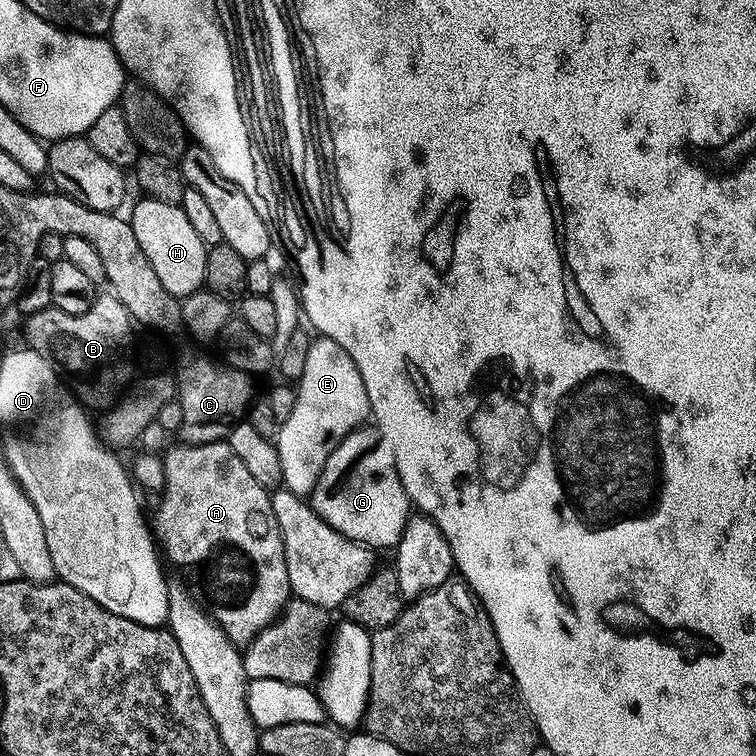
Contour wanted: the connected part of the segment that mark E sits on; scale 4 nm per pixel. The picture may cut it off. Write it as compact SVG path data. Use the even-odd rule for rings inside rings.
M320 336L309 343L306 370L302 370L302 378L295 389L294 410L290 418L279 425L274 443L282 462L283 487L296 496L308 498L326 466L326 458L330 458L336 445L353 428L361 427L369 419L370 409L358 366L354 366L350 354L328 336Z

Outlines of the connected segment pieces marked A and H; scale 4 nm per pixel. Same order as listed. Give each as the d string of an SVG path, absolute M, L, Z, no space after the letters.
M227 442L177 445L162 456L166 482L156 508L155 539L166 560L168 555L169 562L184 571L180 571L184 584L225 635L237 646L247 645L284 611L290 599L282 534L274 518L269 489L254 482L250 470Z
M140 198L132 208L130 223L134 230L134 238L138 238L138 246L142 246L142 254L150 258L154 274L158 274L162 286L166 286L170 295L183 298L204 288L208 248L190 226L186 214L182 214L179 204Z

